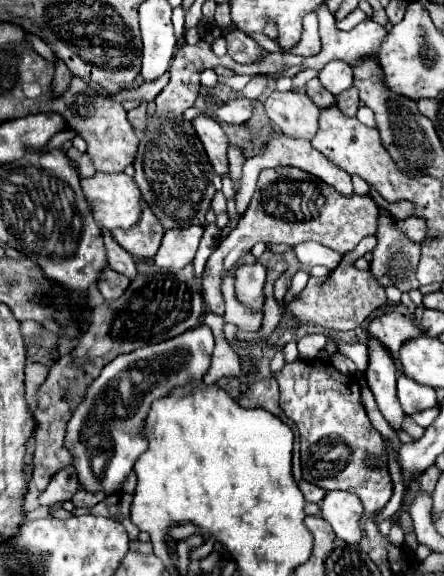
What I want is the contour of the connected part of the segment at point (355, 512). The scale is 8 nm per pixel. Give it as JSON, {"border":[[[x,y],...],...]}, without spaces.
{"border":[[[331,490],[325,494],[319,506],[321,518],[325,518],[333,526],[337,538],[345,540],[347,544],[361,542],[363,536],[359,528],[359,518],[363,516],[363,506],[355,494]]]}

